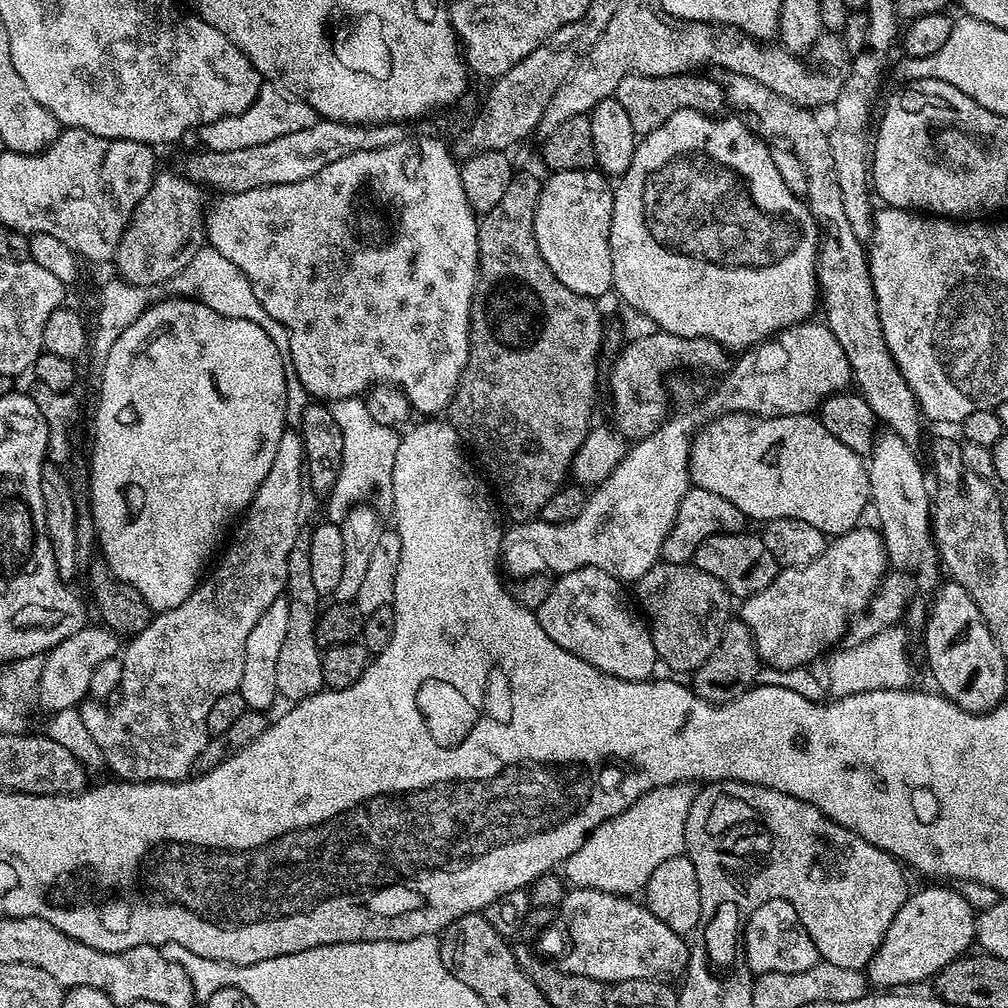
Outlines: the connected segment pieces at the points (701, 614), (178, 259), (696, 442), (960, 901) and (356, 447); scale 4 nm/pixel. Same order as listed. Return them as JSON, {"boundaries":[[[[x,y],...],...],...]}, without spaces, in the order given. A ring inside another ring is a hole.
{"boundaries":[[[[657,562],[646,574],[642,574],[640,580],[635,581],[636,596],[640,599],[640,604],[644,607],[643,615],[646,617],[646,623],[652,633],[654,650],[656,651],[657,661],[669,668],[669,673],[680,674],[676,672],[695,673],[714,654],[718,642],[722,638],[724,628],[728,621],[734,616],[734,597],[731,592],[718,582],[718,578],[713,578],[711,574],[706,574],[706,570],[698,570],[695,564],[689,562],[686,564],[666,564]]],[[[157,171],[150,190],[135,207],[114,257],[117,275],[128,284],[164,284],[180,273],[205,245],[203,187],[181,173]]],[[[726,412],[722,416],[709,419],[692,438],[690,480],[695,487],[710,490],[714,494],[722,494],[722,498],[734,502],[734,506],[738,506],[738,510],[742,510],[742,514],[749,521],[767,522],[778,518],[798,518],[802,522],[810,522],[810,526],[814,526],[828,538],[841,536],[843,532],[849,532],[851,528],[857,527],[861,523],[860,515],[863,514],[864,507],[867,509],[870,504],[868,469],[861,453],[850,450],[850,446],[842,446],[842,442],[838,442],[838,438],[834,438],[834,434],[830,434],[830,430],[826,430],[826,426],[822,426],[819,418],[812,414],[807,416],[752,416],[749,412]]],[[[924,888],[921,892],[913,891],[904,905],[898,910],[890,930],[882,938],[878,950],[868,963],[866,975],[868,983],[876,990],[900,990],[903,984],[916,984],[919,980],[931,981],[937,972],[942,971],[951,960],[956,960],[973,947],[976,939],[977,909],[954,888]]],[[[360,398],[334,400],[330,404],[334,422],[342,430],[342,462],[340,473],[336,475],[336,485],[330,490],[328,500],[329,517],[342,518],[349,508],[367,502],[377,510],[392,507],[392,475],[394,474],[394,454],[398,454],[401,433],[395,427],[371,420],[365,401]]]]}

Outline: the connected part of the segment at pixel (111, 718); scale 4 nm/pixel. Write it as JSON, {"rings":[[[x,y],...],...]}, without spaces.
{"rings":[[[286,430],[282,438],[278,438],[274,462],[266,478],[262,478],[262,486],[258,486],[242,519],[235,525],[236,533],[234,528],[232,541],[231,536],[227,541],[228,549],[227,544],[223,549],[225,552],[220,565],[216,569],[213,567],[201,579],[200,585],[193,590],[190,598],[186,598],[186,602],[182,602],[182,606],[155,613],[150,626],[127,641],[122,652],[122,682],[114,696],[116,705],[104,708],[108,706],[95,698],[85,699],[79,705],[86,731],[90,738],[94,738],[106,768],[108,764],[109,770],[116,775],[113,777],[124,782],[183,780],[196,768],[196,760],[210,739],[210,709],[218,698],[222,698],[222,694],[237,691],[242,682],[242,662],[246,662],[246,638],[250,630],[254,630],[258,618],[266,614],[270,602],[285,595],[290,550],[294,550],[294,542],[301,535],[300,507],[304,504],[304,488],[304,443],[299,431]]]}

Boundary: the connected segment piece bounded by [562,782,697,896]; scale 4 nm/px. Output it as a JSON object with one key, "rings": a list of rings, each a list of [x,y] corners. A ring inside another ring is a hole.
{"rings":[[[688,782],[658,786],[642,794],[622,814],[599,824],[586,842],[564,860],[562,871],[569,880],[567,883],[578,888],[615,892],[617,896],[639,893],[662,862],[670,862],[670,858],[684,852],[686,814],[690,814],[696,794],[697,789]]]}

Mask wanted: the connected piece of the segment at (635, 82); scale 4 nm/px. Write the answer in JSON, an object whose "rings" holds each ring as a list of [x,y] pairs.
{"rings":[[[685,74],[683,76],[627,76],[618,82],[616,100],[622,102],[622,107],[626,110],[626,115],[630,117],[630,126],[634,126],[637,137],[649,136],[670,114],[678,114],[678,110],[694,110],[705,114],[720,114],[726,108],[726,97],[721,81],[710,80],[706,74]]]}

